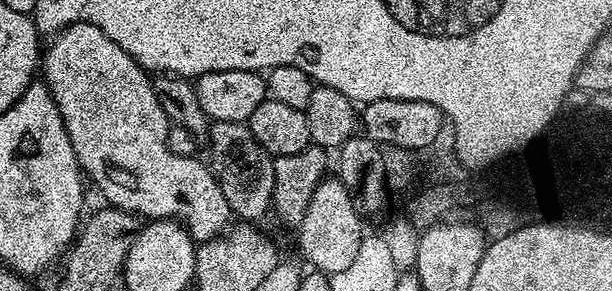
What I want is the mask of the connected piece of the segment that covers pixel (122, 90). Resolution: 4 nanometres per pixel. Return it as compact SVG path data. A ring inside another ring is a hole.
M71 23L49 43L52 44L49 47L47 44L42 55L42 81L54 97L81 172L91 186L93 183L100 190L103 202L109 207L129 211L148 221L174 219L183 223L197 244L217 239L224 234L233 214L220 183L216 180L213 168L199 163L199 158L179 155L170 149L170 124L158 93L154 93L149 72L137 65L134 57L122 49L122 45L110 41L110 37L106 37L98 25Z

